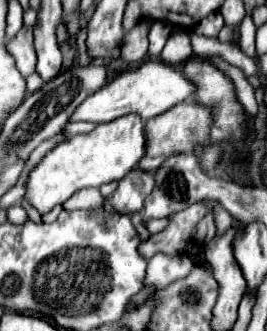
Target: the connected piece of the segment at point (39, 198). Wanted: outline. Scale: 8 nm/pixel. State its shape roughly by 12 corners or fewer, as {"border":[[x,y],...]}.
{"border":[[127,114],[75,134],[29,172],[39,214],[121,180],[145,154]]}

